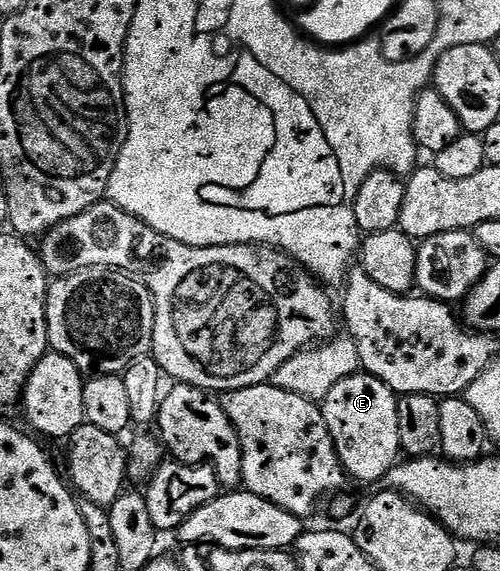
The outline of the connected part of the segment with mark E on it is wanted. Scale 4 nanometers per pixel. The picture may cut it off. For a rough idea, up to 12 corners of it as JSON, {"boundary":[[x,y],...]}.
{"boundary":[[361,370],[322,417],[351,481],[399,463],[399,397]]}

